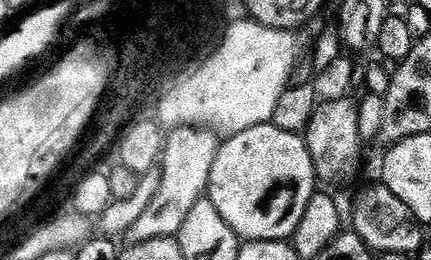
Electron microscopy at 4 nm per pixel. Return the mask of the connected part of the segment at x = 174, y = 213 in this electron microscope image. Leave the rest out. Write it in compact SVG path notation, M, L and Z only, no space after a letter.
M179 127L167 133L162 151L164 177L159 177L152 201L142 209L142 218L138 218L138 222L134 222L130 229L133 241L153 240L163 236L179 237L182 222L186 222L186 214L194 210L196 203L208 191L208 179L217 147L218 140L207 127Z

